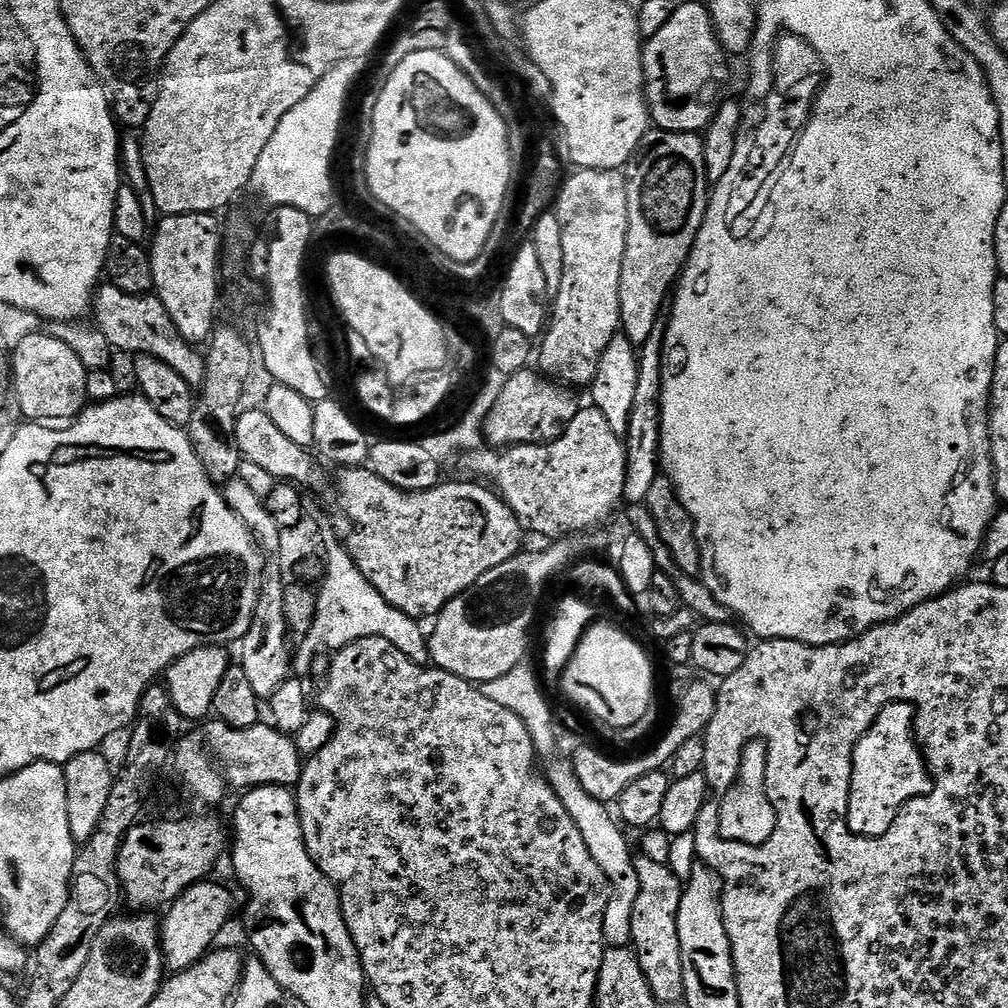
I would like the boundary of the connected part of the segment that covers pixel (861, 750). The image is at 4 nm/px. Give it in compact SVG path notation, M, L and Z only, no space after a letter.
M896 701L877 711L871 730L859 740L852 755L851 792L847 806L847 824L854 834L869 838L884 836L904 805L932 791L932 778L917 733L916 736L912 733L915 724L915 708L905 706L903 701Z

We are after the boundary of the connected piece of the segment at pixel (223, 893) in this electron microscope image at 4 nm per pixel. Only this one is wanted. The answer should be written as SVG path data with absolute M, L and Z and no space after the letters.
M201 882L190 886L177 900L167 905L163 913L165 916L162 916L160 938L165 965L173 973L184 972L207 956L213 945L217 943L216 935L223 930L224 923L232 916L231 894L222 885L212 883Z

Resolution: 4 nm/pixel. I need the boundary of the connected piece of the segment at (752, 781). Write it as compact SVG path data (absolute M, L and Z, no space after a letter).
M762 739L747 742L742 752L737 780L720 801L719 834L727 841L758 846L766 842L777 828L777 812L765 788L767 765L768 745Z

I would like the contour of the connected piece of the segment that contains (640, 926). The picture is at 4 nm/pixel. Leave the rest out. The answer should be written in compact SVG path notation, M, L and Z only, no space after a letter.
M643 854L635 857L638 872L638 898L635 899L630 921L630 947L636 954L642 974L652 991L652 997L662 1006L684 1004L682 982L682 949L678 938L678 908L684 884L672 873L667 864L653 862Z

